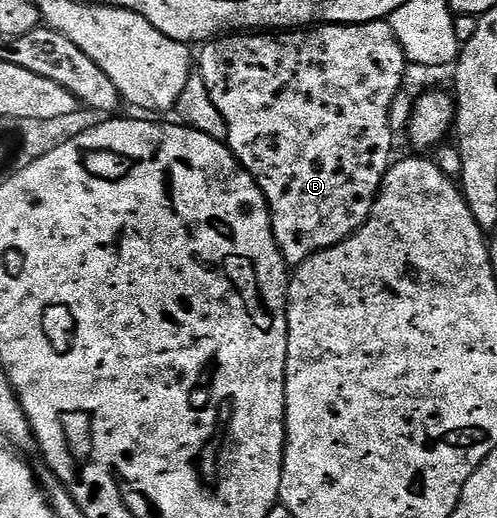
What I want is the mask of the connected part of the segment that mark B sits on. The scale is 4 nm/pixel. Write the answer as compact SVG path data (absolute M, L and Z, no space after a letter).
M390 21L316 24L310 28L295 28L290 32L231 32L226 36L210 39L200 50L203 51L197 54L197 73L203 78L213 104L228 125L227 145L230 146L235 159L253 176L253 180L265 196L271 213L273 236L288 267L299 266L314 254L333 248L351 234L357 233L366 224L371 209L374 208L374 202L379 196L379 189L382 188L387 170L393 164L393 157L391 158L393 135L389 108L394 98L399 95L399 91L404 89L403 77L406 76L407 70L409 71L407 57L403 54L401 44L397 44L397 36L393 36Z

